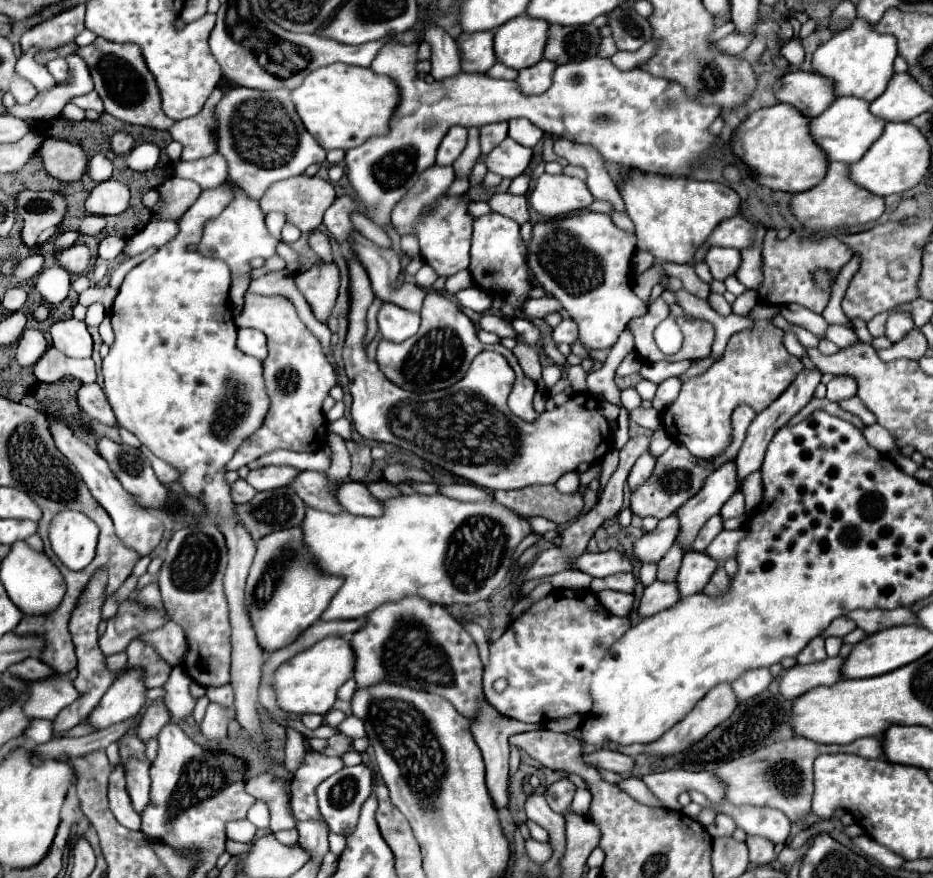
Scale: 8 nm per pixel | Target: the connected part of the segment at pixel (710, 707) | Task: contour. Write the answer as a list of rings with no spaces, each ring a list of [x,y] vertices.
[[[729,682],[717,684],[713,690],[709,690],[709,692],[695,704],[695,708],[693,708],[681,722],[677,722],[671,730],[667,730],[657,742],[647,744],[647,746],[641,746],[641,744],[619,746],[619,744],[615,744],[615,742],[609,742],[607,748],[619,750],[619,752],[623,752],[623,754],[627,754],[627,756],[637,756],[637,754],[641,754],[641,752],[649,752],[649,754],[675,754],[675,752],[685,750],[689,744],[697,742],[697,738],[703,738],[709,730],[713,730],[713,726],[719,726],[721,722],[725,722],[725,718],[729,718],[729,714],[735,710],[735,706],[737,706],[737,696],[735,696],[735,692],[733,692],[733,686],[731,686]]]

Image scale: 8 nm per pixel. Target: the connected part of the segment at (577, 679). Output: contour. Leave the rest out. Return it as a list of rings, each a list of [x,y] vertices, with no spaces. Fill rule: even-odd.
[[[553,590],[539,602],[535,602],[529,610],[525,610],[511,626],[503,632],[501,638],[491,642],[489,664],[483,674],[483,692],[485,698],[505,716],[521,720],[521,722],[549,722],[557,718],[567,718],[573,714],[587,714],[593,708],[593,700],[589,694],[591,676],[597,670],[599,662],[607,654],[609,646],[619,640],[631,628],[629,618],[621,618],[611,614],[595,594],[587,590]],[[495,680],[507,680],[505,692],[495,692]]]

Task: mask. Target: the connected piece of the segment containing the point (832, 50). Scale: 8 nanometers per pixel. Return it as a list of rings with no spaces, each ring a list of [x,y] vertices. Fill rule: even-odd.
[[[859,18],[853,20],[853,26],[833,34],[833,38],[821,44],[813,54],[813,72],[825,76],[833,82],[833,94],[839,96],[855,96],[865,102],[873,102],[877,96],[883,94],[887,82],[893,76],[893,60],[897,56],[897,42],[893,36],[877,34],[871,30],[871,24],[861,22]]]

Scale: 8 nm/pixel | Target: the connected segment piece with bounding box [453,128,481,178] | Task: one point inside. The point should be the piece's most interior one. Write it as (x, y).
(465, 162)

